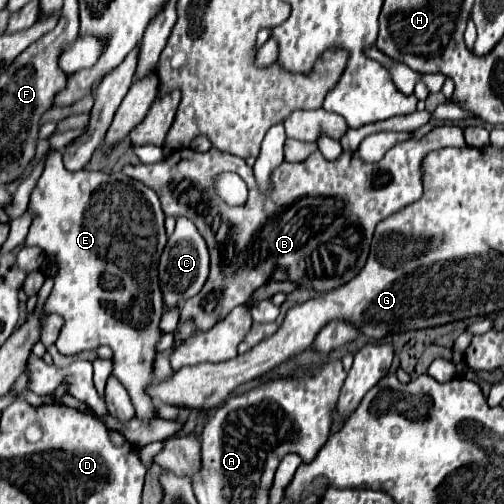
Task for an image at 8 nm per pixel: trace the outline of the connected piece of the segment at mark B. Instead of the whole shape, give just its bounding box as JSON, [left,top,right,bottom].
[124,126,464,348]

